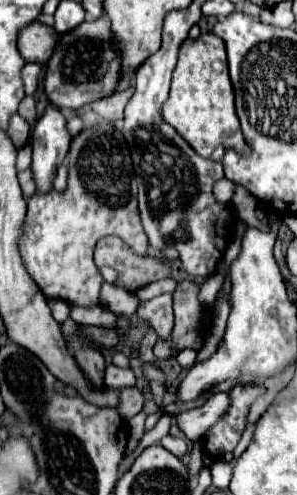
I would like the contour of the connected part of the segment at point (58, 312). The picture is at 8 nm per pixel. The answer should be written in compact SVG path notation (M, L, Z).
M50 299L48 305L50 305L50 311L52 311L52 317L54 317L58 323L64 323L66 319L70 319L70 307L68 307L64 301Z

